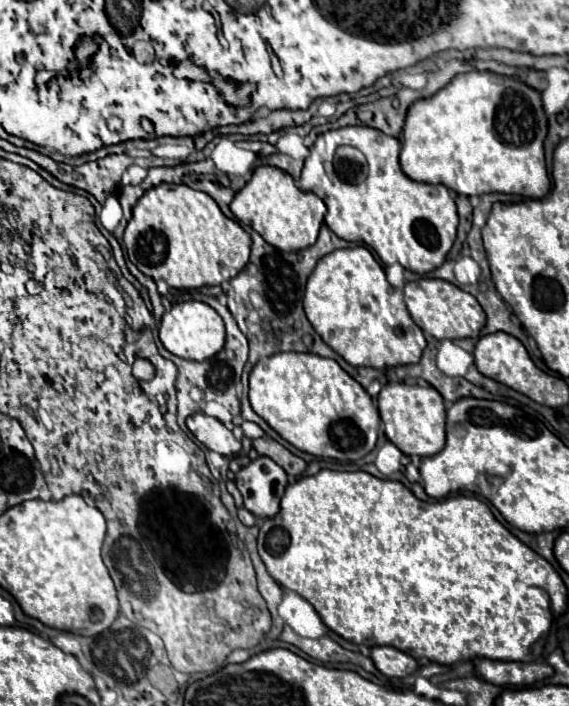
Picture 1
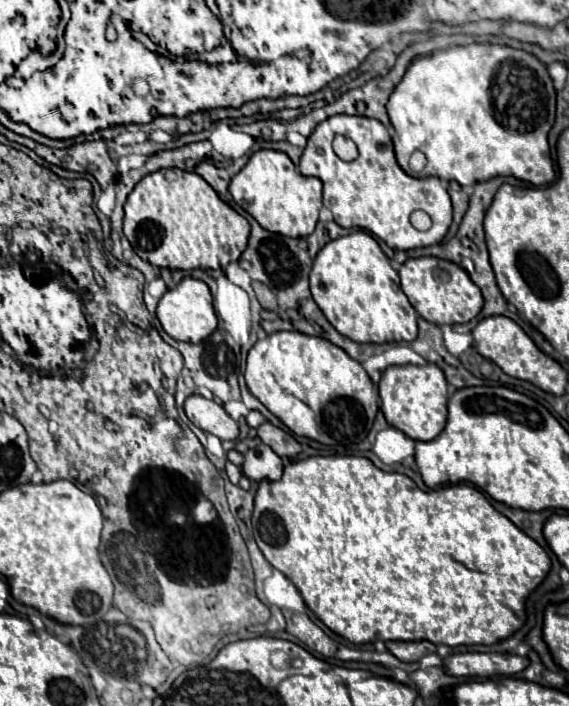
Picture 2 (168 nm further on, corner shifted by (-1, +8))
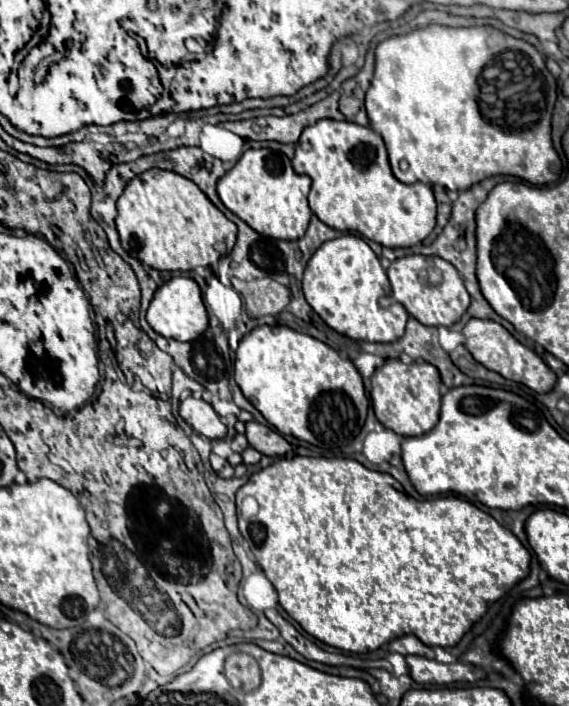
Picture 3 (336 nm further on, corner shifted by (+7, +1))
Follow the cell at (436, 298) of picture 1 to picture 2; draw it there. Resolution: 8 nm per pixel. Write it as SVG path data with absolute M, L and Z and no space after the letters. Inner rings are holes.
M436 257L408 259L398 271L398 275L402 281L402 291L410 299L410 305L428 323L434 323L434 325L468 323L482 311L484 299L480 289L470 281L468 273L456 263L436 259Z

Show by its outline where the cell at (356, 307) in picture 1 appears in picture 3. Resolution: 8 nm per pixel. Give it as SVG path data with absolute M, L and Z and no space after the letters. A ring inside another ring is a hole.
M346 234L324 242L310 258L302 290L314 312L336 332L352 340L394 342L404 334L408 314L392 298L392 288L374 250L356 234Z

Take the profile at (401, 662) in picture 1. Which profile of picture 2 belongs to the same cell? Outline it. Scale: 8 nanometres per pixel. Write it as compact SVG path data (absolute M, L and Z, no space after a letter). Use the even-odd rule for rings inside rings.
M386 641L386 649L400 661L404 663L412 663L412 661L420 661L424 655L432 655L436 653L436 645L428 643L428 641Z

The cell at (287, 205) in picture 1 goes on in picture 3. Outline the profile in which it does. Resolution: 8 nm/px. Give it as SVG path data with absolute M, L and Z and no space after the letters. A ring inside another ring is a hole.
M268 148L246 150L236 166L218 180L216 192L230 212L268 238L298 240L304 236L312 216L306 200L310 192L310 178L306 174L296 174L288 156Z

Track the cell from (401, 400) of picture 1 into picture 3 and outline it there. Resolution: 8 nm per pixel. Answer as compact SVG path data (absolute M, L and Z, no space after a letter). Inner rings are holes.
M388 358L372 374L372 406L376 418L400 436L422 436L432 430L440 418L440 372L428 362L404 364Z

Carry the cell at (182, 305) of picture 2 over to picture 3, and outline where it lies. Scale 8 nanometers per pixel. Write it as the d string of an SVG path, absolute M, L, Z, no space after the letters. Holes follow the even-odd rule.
M176 276L164 282L156 292L146 312L148 324L164 338L174 338L180 342L190 342L198 338L208 326L208 312L202 300L202 292L198 284L188 276Z

